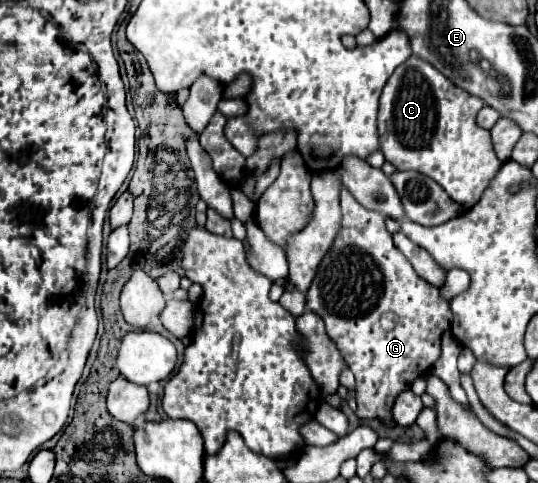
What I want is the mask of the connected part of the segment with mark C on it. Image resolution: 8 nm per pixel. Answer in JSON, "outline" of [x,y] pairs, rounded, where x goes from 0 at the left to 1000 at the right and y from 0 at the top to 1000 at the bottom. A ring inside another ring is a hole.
{"outline":[[[762,114],[721,164],[703,230],[703,275],[706,275],[706,308],[740,354],[777,354],[792,366],[814,375],[825,395],[855,424],[881,424],[896,408],[903,383],[918,371],[933,337],[918,321],[918,296],[911,292],[911,271],[896,267],[885,255],[888,230],[900,222],[892,201],[874,201],[866,184],[848,184],[848,176],[825,159],[814,143],[807,143],[796,126]]]}

